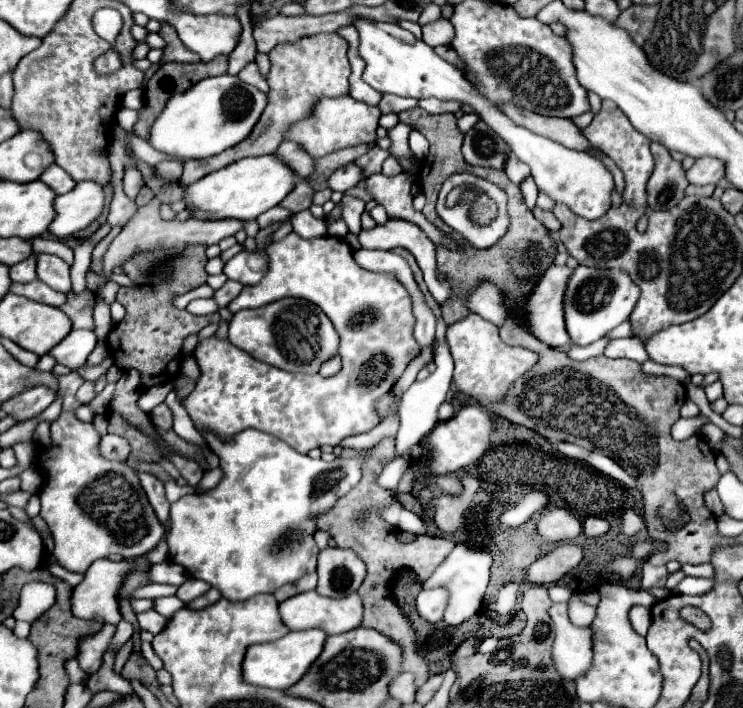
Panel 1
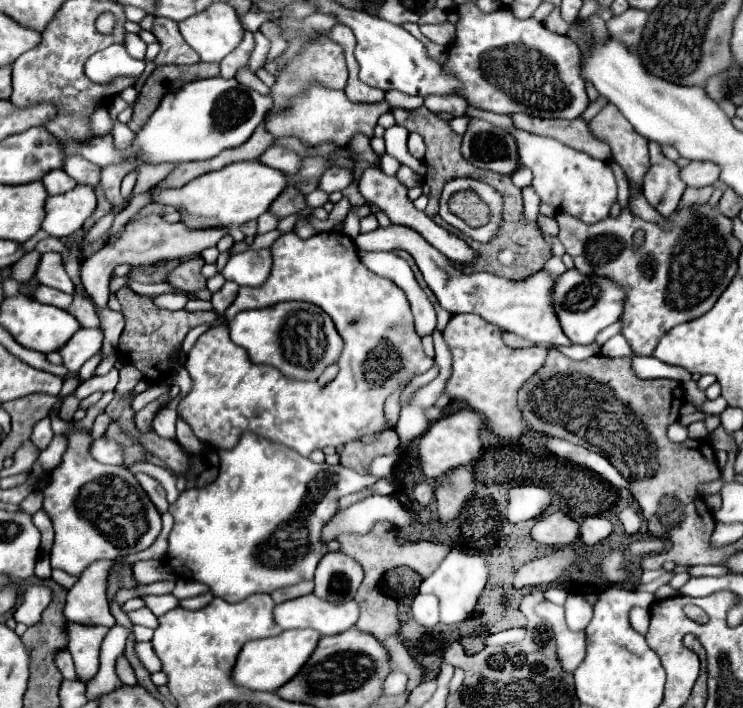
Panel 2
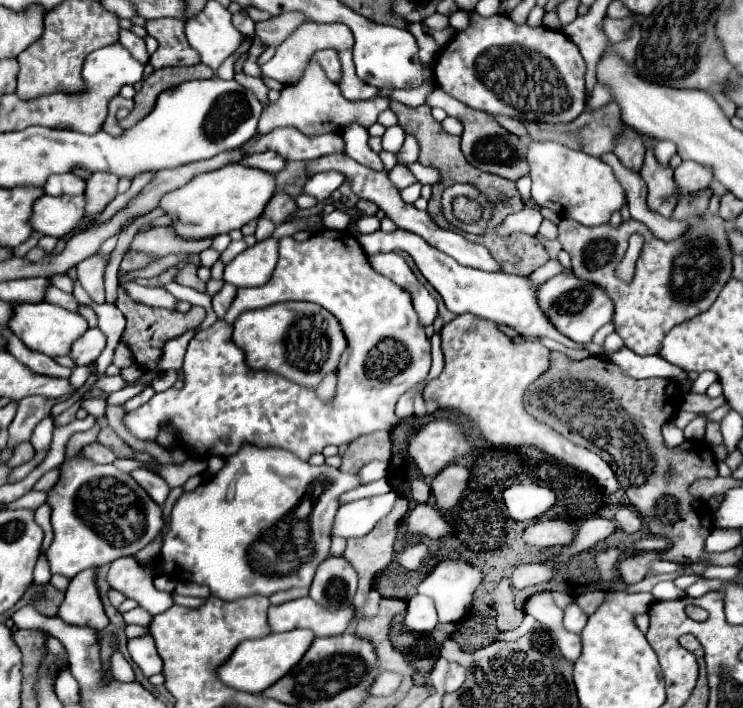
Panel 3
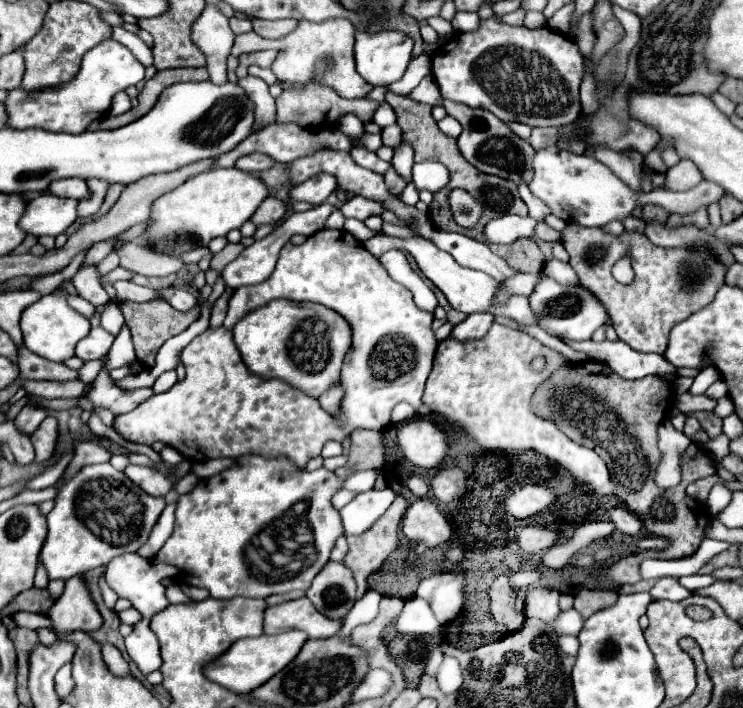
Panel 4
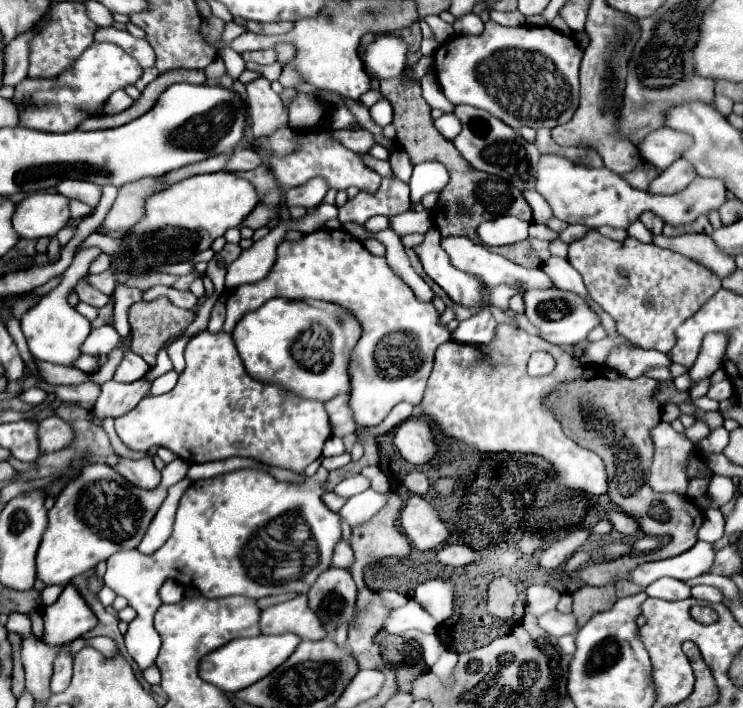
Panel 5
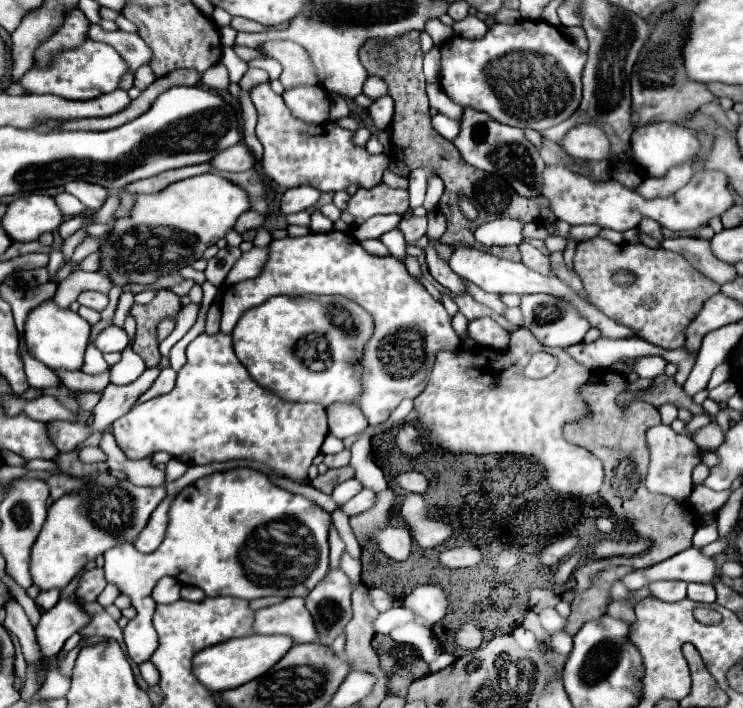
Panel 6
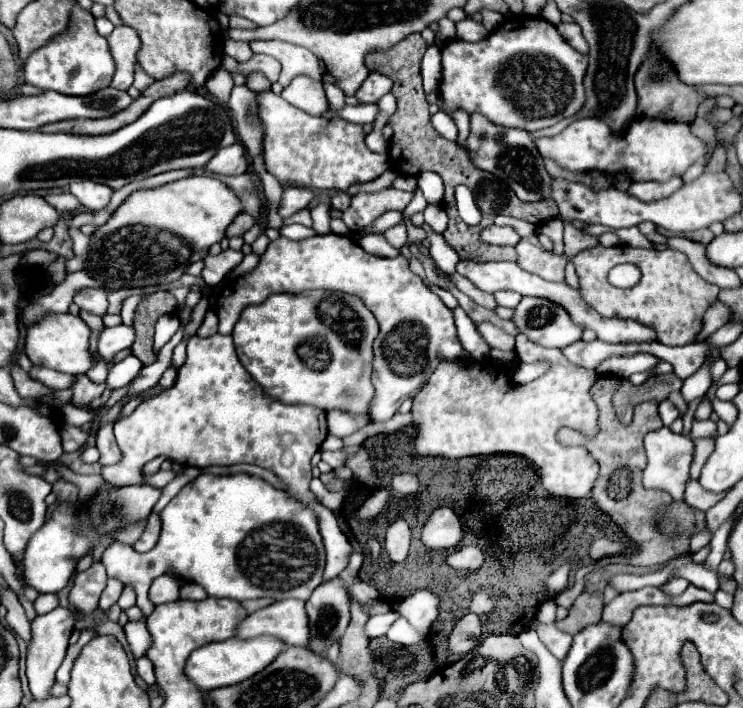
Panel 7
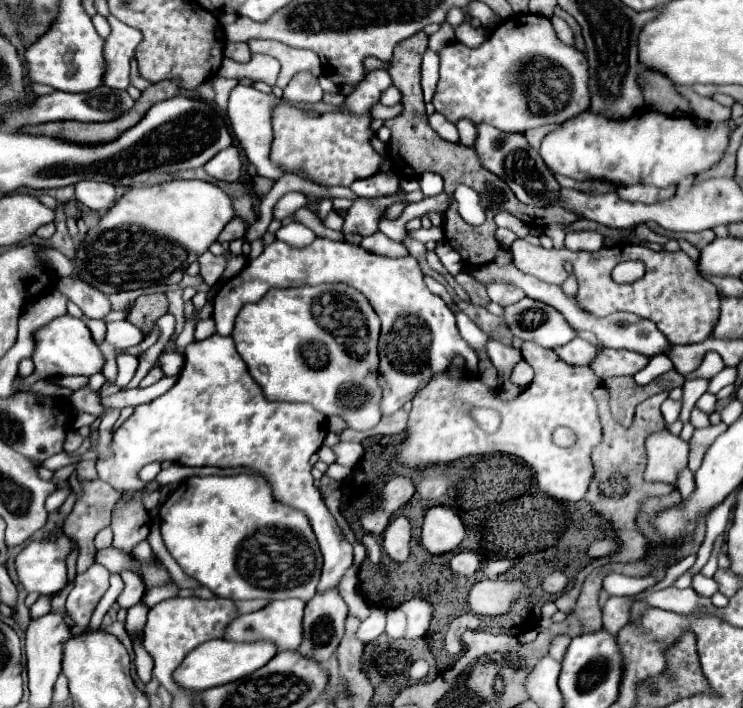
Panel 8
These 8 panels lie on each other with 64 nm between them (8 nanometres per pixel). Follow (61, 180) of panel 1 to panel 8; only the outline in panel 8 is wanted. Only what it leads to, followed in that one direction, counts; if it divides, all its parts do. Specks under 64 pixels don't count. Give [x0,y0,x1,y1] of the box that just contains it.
[74,180,116,214]

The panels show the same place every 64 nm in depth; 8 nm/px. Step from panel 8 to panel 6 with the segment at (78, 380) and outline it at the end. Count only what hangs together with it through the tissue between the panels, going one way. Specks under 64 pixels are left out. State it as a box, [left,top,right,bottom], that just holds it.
[20,336,60,388]

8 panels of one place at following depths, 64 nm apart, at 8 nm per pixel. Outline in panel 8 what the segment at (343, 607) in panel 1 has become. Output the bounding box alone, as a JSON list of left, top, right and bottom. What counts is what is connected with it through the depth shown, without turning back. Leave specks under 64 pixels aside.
[226,598,304,650]

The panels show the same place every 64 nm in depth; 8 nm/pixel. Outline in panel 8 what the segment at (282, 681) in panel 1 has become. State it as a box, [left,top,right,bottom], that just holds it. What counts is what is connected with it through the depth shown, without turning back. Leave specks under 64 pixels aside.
[174,640,278,692]

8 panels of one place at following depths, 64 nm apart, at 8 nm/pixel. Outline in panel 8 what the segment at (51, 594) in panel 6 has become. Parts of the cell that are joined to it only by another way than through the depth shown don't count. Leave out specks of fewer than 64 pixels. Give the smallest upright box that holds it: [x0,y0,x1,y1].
[30,596,50,618]

